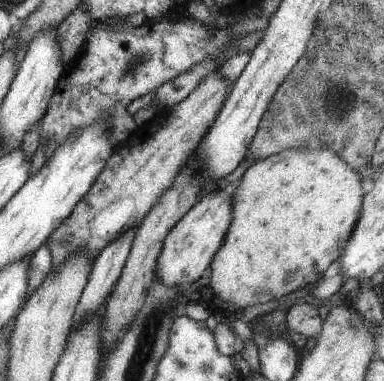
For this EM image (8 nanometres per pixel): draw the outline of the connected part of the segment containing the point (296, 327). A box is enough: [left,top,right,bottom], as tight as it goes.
[286,303,324,337]

